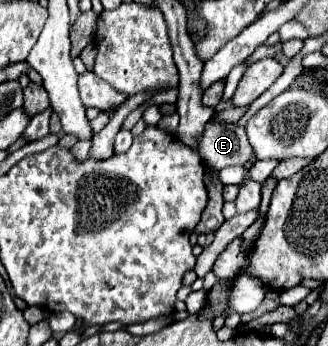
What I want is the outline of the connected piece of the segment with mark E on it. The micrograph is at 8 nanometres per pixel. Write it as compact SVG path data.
M215 118L205 124L201 138L197 138L197 150L203 162L215 170L237 164L243 166L253 156L245 128L229 122L219 122Z

